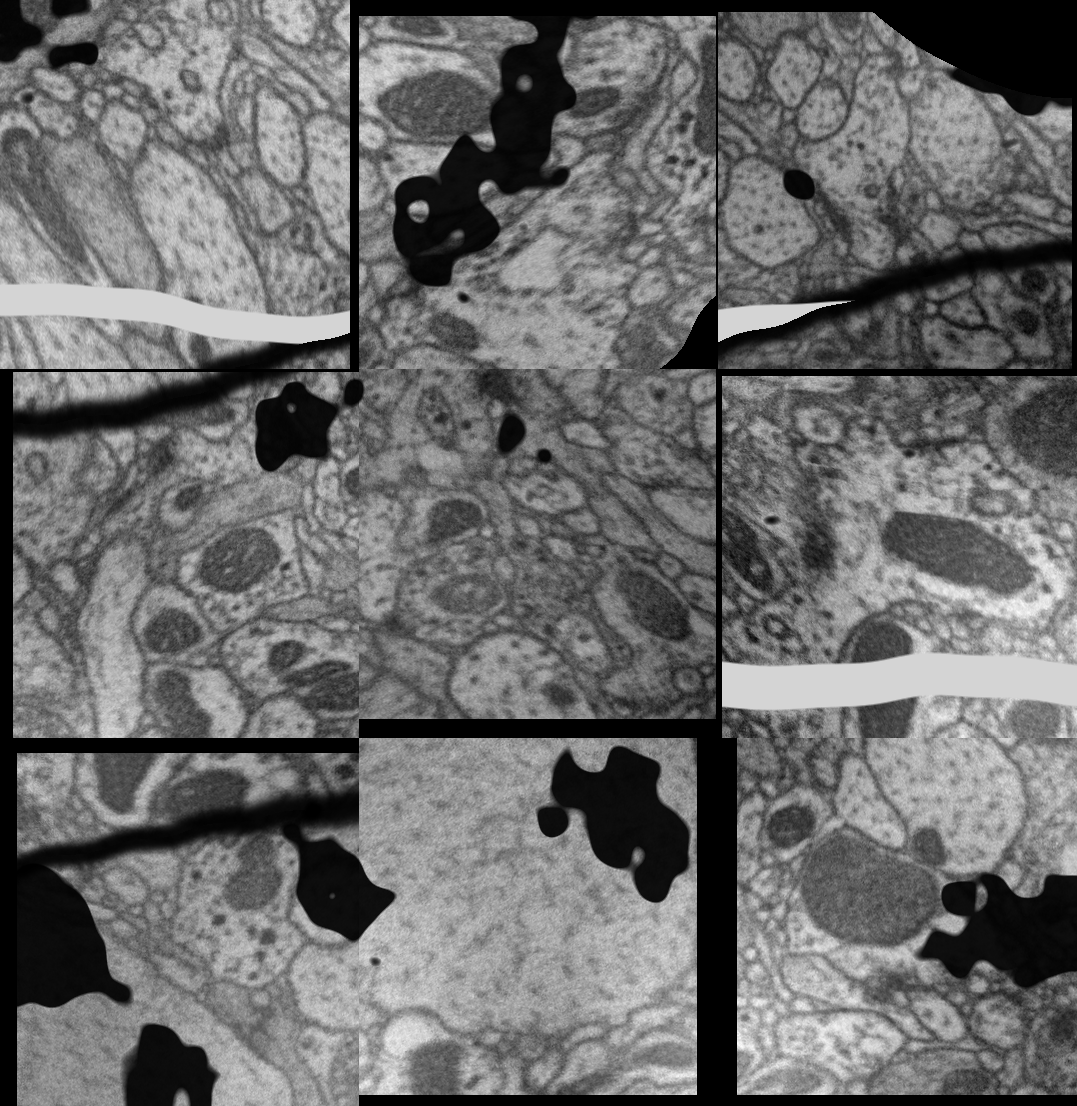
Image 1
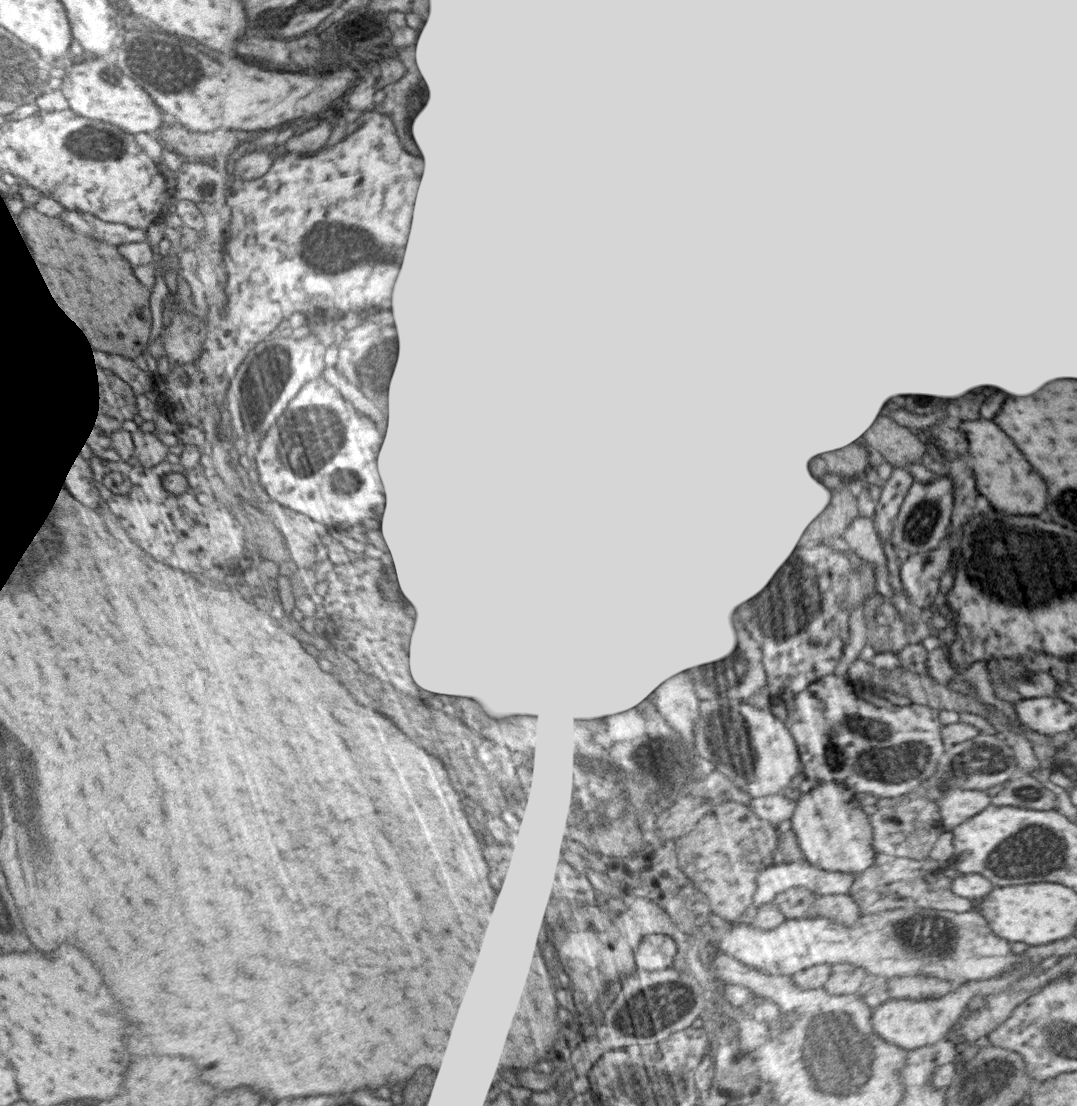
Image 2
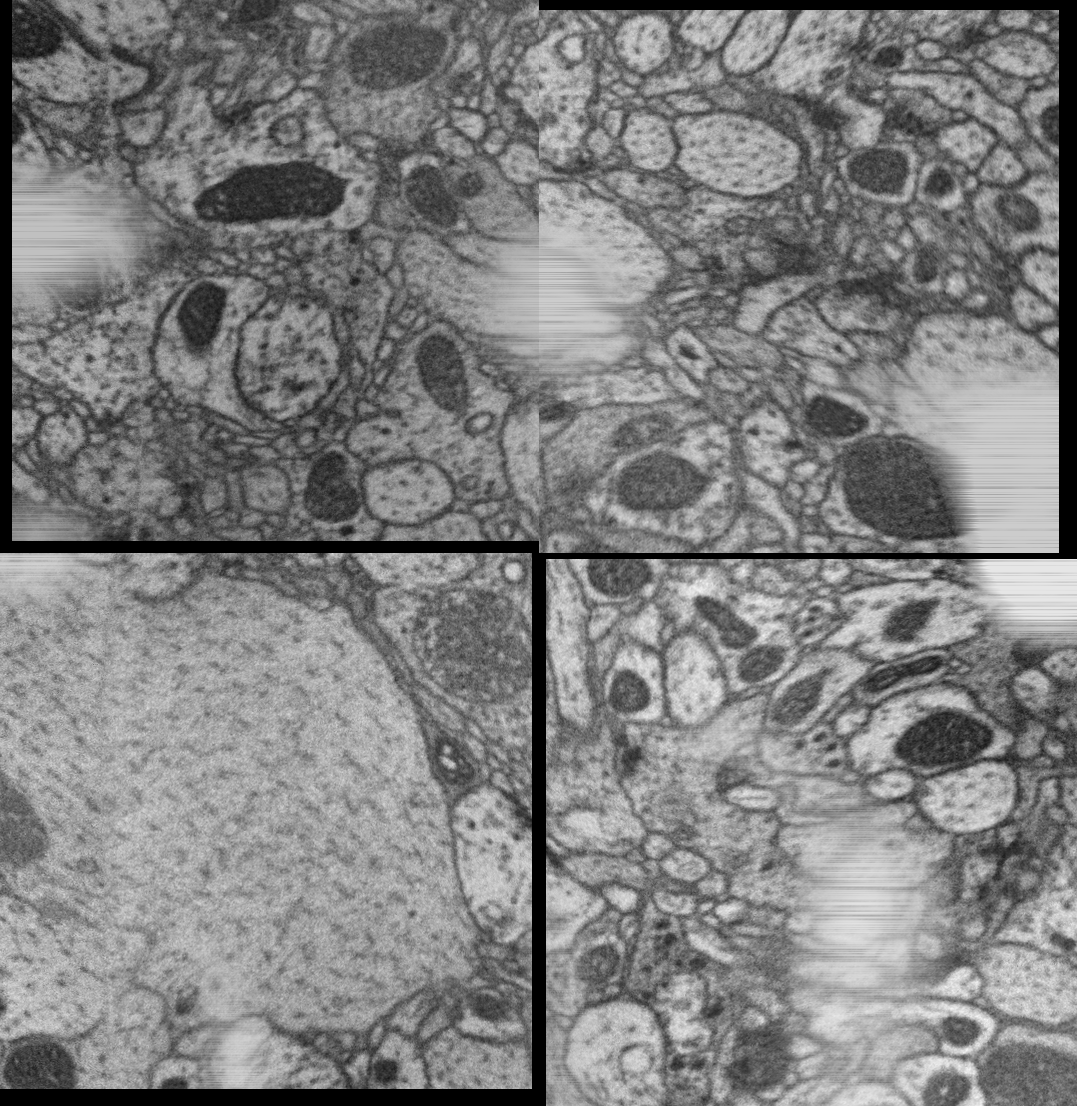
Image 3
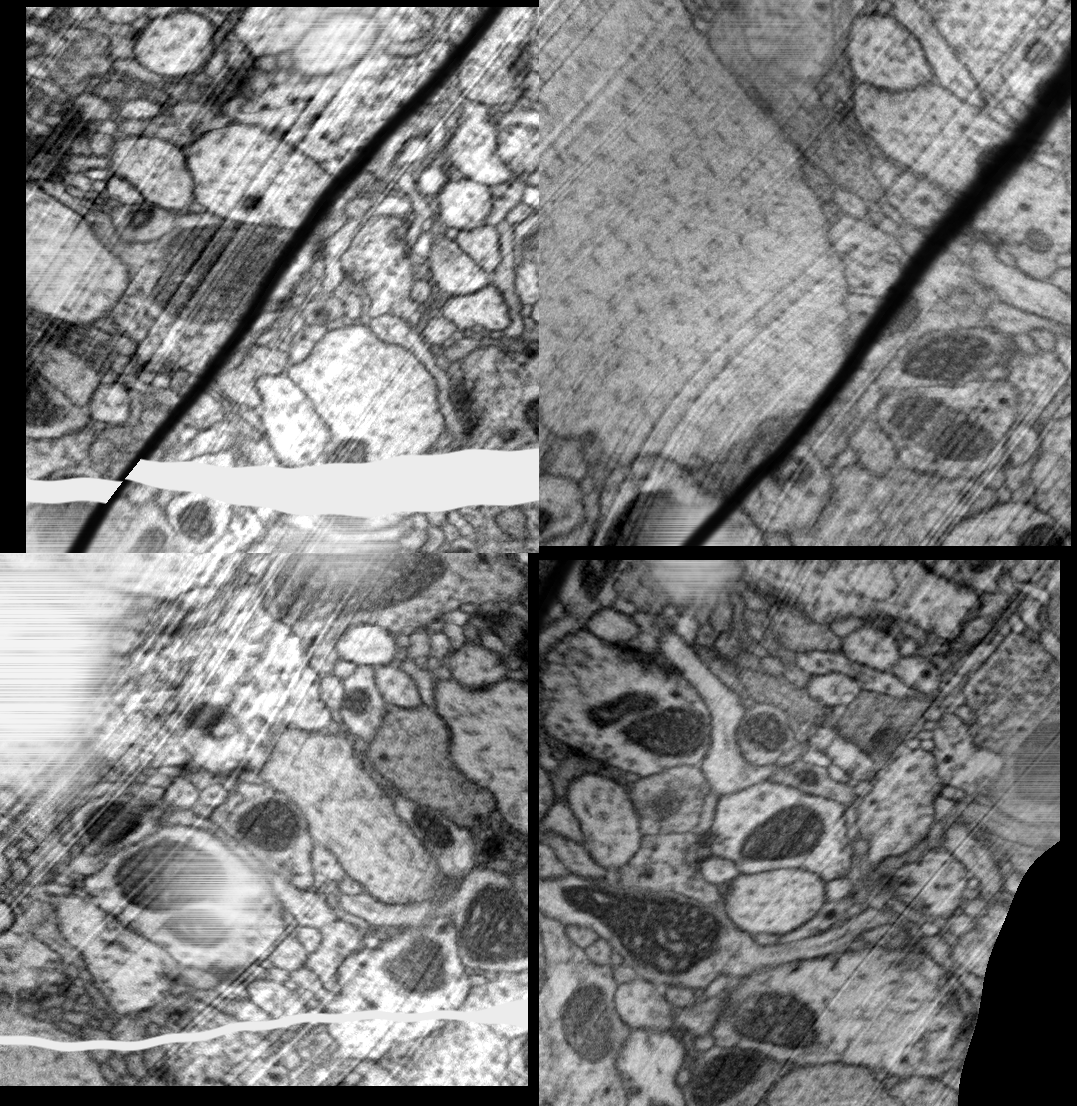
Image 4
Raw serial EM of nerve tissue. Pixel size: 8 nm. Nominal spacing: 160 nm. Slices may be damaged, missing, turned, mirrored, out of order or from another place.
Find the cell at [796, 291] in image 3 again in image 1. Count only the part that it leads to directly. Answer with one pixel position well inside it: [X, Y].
[329, 383]

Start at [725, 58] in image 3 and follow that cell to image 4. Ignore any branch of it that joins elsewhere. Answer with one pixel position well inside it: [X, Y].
[341, 40]

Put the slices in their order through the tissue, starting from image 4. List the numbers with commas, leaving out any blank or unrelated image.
4, 2, 1, 3

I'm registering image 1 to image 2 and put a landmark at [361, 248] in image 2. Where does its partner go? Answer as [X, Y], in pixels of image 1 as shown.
[971, 557]

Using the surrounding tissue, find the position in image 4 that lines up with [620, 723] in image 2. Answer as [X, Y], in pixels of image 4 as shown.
[974, 135]

